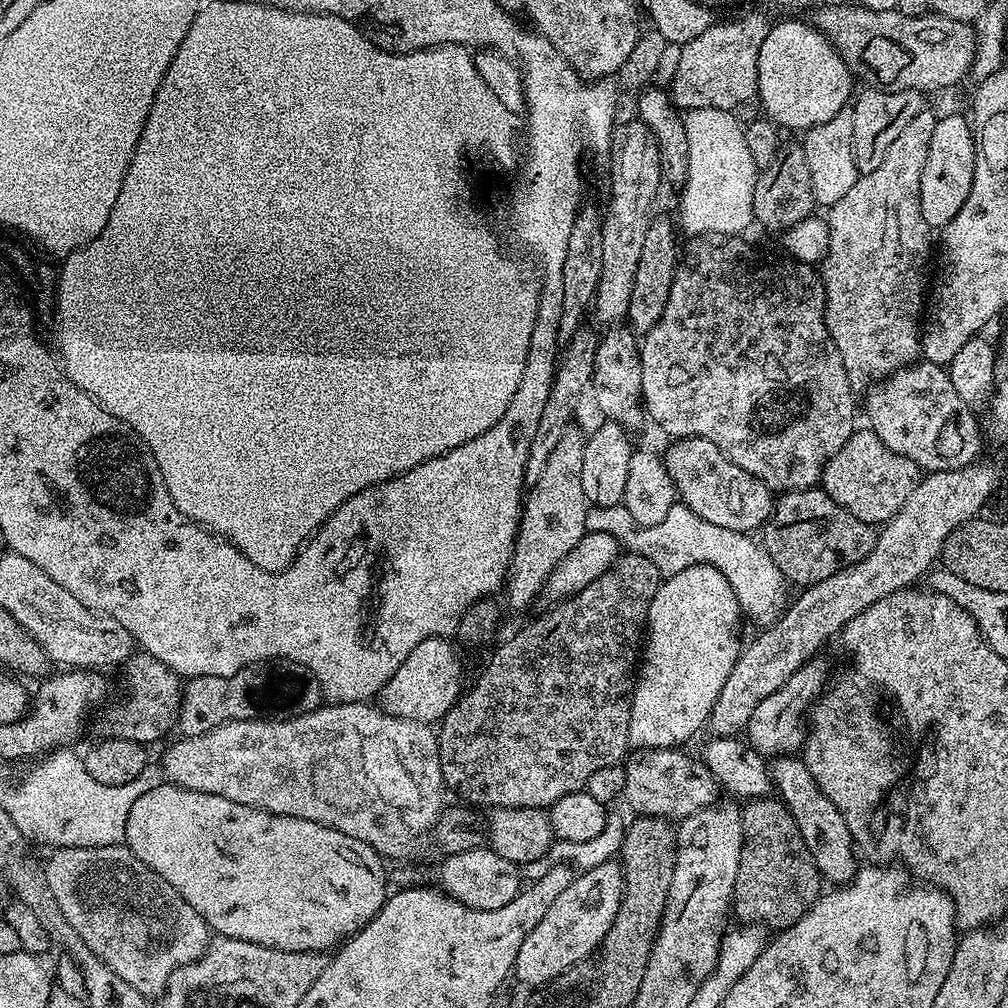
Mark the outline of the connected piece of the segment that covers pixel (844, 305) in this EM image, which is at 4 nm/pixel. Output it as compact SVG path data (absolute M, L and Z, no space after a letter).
M928 106L914 114L902 134L894 138L890 150L886 150L878 170L861 174L850 191L827 209L828 250L822 261L824 321L834 346L842 354L848 380L856 390L891 376L906 364L917 363L920 356L922 313L930 284L928 259L934 256L934 232L926 218L922 218L920 183L937 119L937 113L932 113Z

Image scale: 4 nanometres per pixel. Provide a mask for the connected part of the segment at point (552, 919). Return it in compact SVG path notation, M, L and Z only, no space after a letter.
M611 860L575 875L570 886L558 894L541 921L522 942L515 959L514 976L530 988L537 988L581 960L589 959L616 920L622 892L622 869L617 861Z

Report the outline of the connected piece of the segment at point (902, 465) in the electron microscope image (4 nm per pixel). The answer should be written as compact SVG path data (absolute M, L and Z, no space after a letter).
M871 430L853 431L852 437L828 460L824 461L824 470L820 473L820 484L824 493L838 506L842 506L854 518L873 526L883 526L892 519L898 510L910 498L914 486L922 478L921 469L910 458L894 454L890 446L878 438Z

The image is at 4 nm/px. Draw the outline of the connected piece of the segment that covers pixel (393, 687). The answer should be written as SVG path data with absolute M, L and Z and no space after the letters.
M435 636L418 642L418 646L410 650L406 662L394 670L394 678L390 678L390 682L386 682L386 686L382 686L378 693L380 711L394 718L406 718L410 722L432 724L443 719L445 713L459 701L464 688L464 668L456 653L457 645L448 642Z

